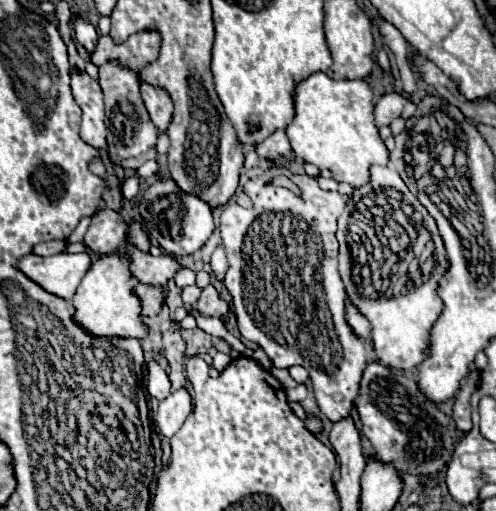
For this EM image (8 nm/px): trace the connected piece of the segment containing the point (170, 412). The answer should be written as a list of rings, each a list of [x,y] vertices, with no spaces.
[[[185,388],[171,392],[165,400],[159,402],[157,412],[153,414],[153,422],[161,436],[171,438],[185,422],[185,418],[191,414],[191,396]]]

